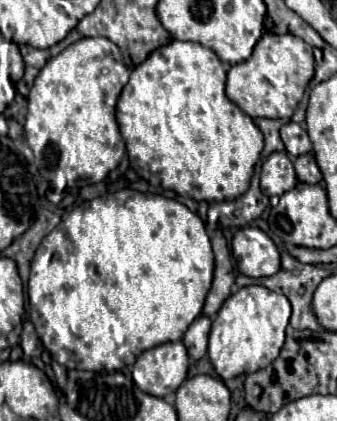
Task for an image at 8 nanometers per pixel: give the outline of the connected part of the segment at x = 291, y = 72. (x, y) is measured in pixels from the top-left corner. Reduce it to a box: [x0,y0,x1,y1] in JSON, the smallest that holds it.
[227,33,315,121]

